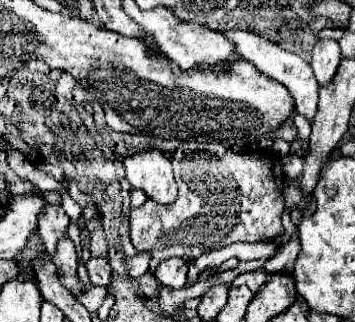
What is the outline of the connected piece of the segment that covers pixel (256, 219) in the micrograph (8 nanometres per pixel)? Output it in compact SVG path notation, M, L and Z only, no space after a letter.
M184 142L172 154L174 178L178 184L178 198L172 206L156 206L154 202L144 202L140 208L130 210L130 238L136 252L150 254L150 274L154 274L156 266L162 260L172 256L184 260L196 260L198 256L220 250L234 242L260 242L266 238L278 236L282 228L282 188L284 188L284 172L282 164L274 156L262 156L256 152L236 152L220 142Z

